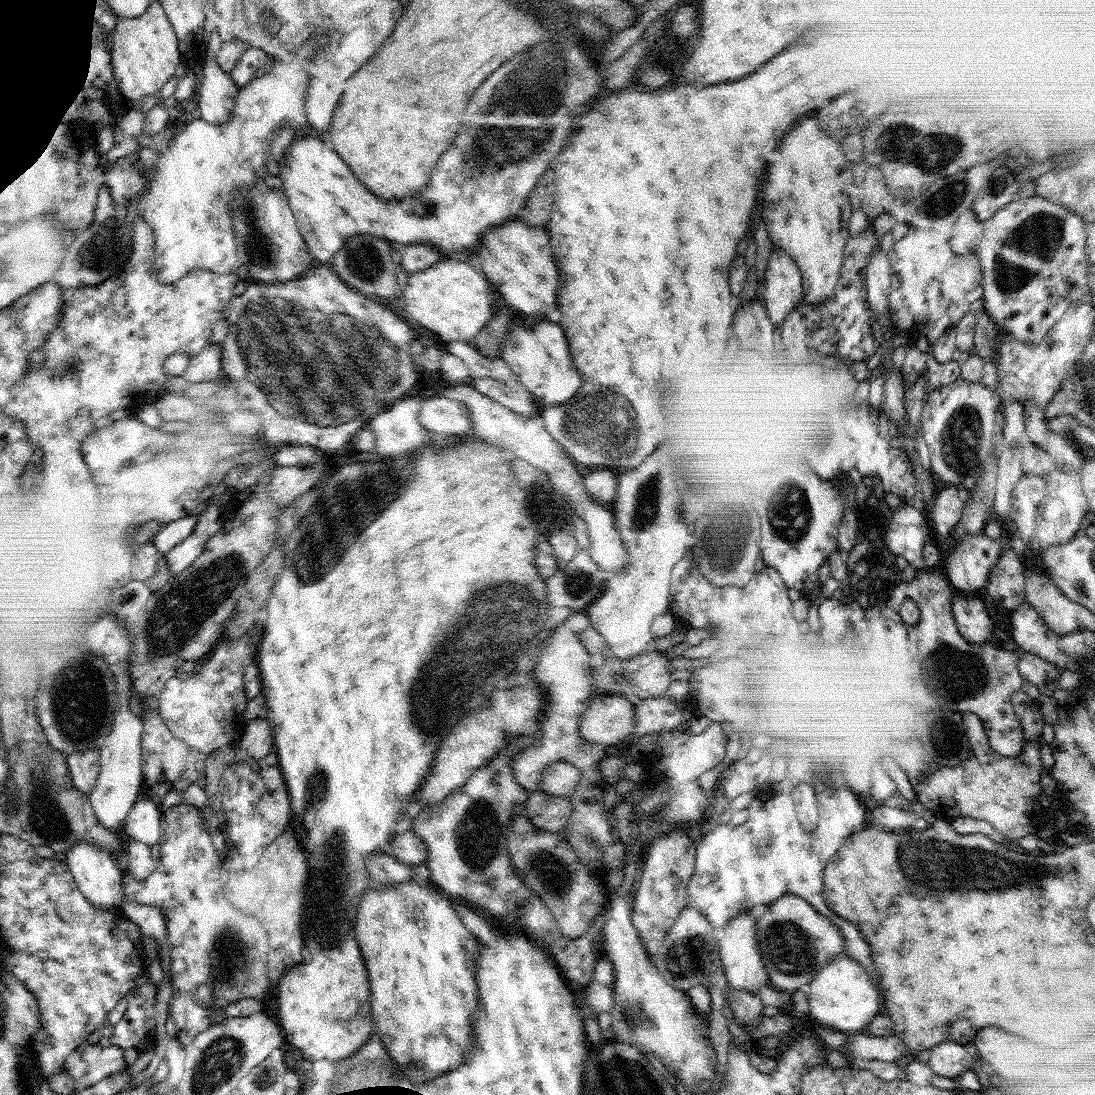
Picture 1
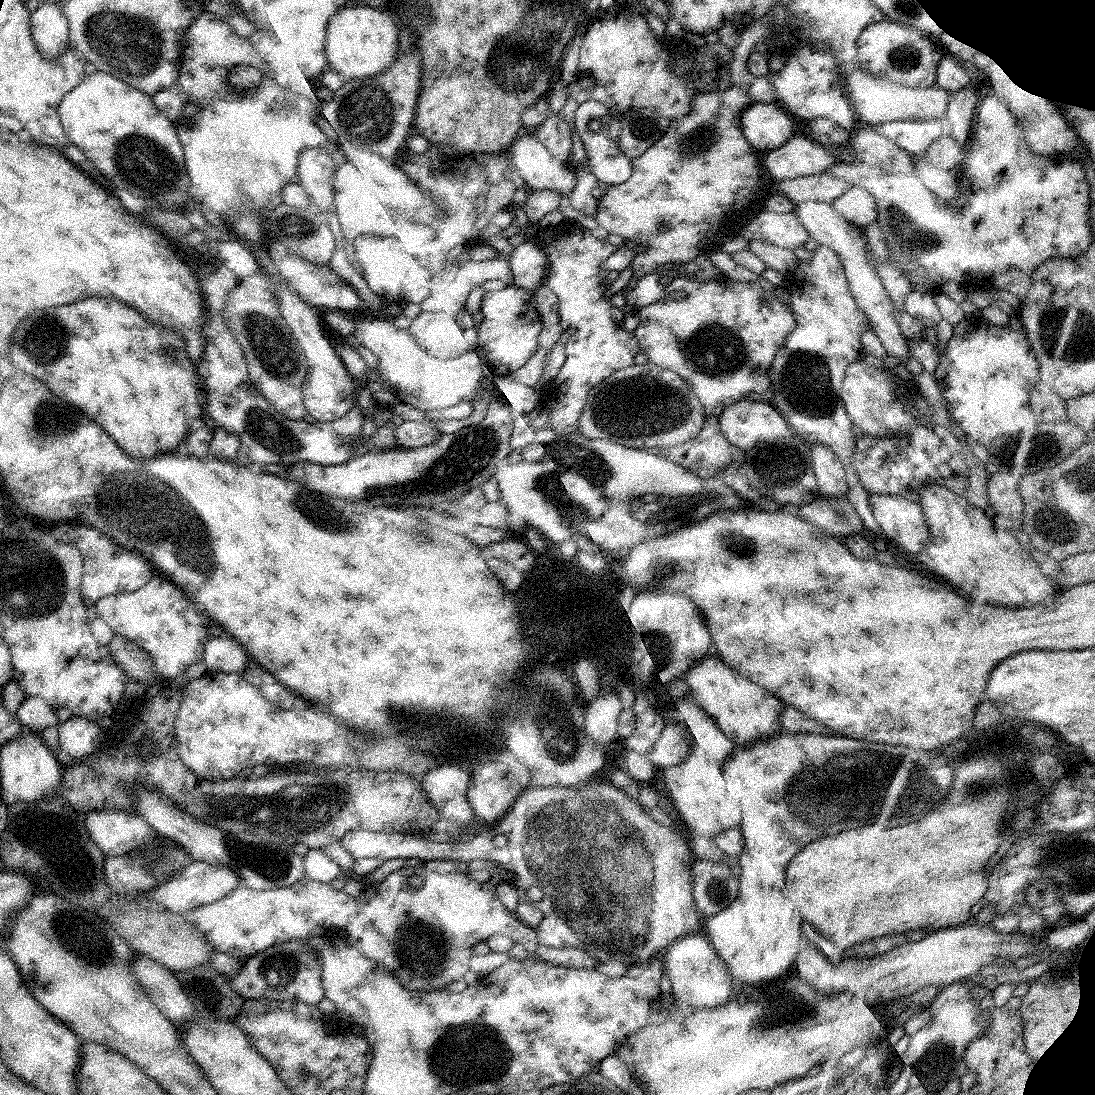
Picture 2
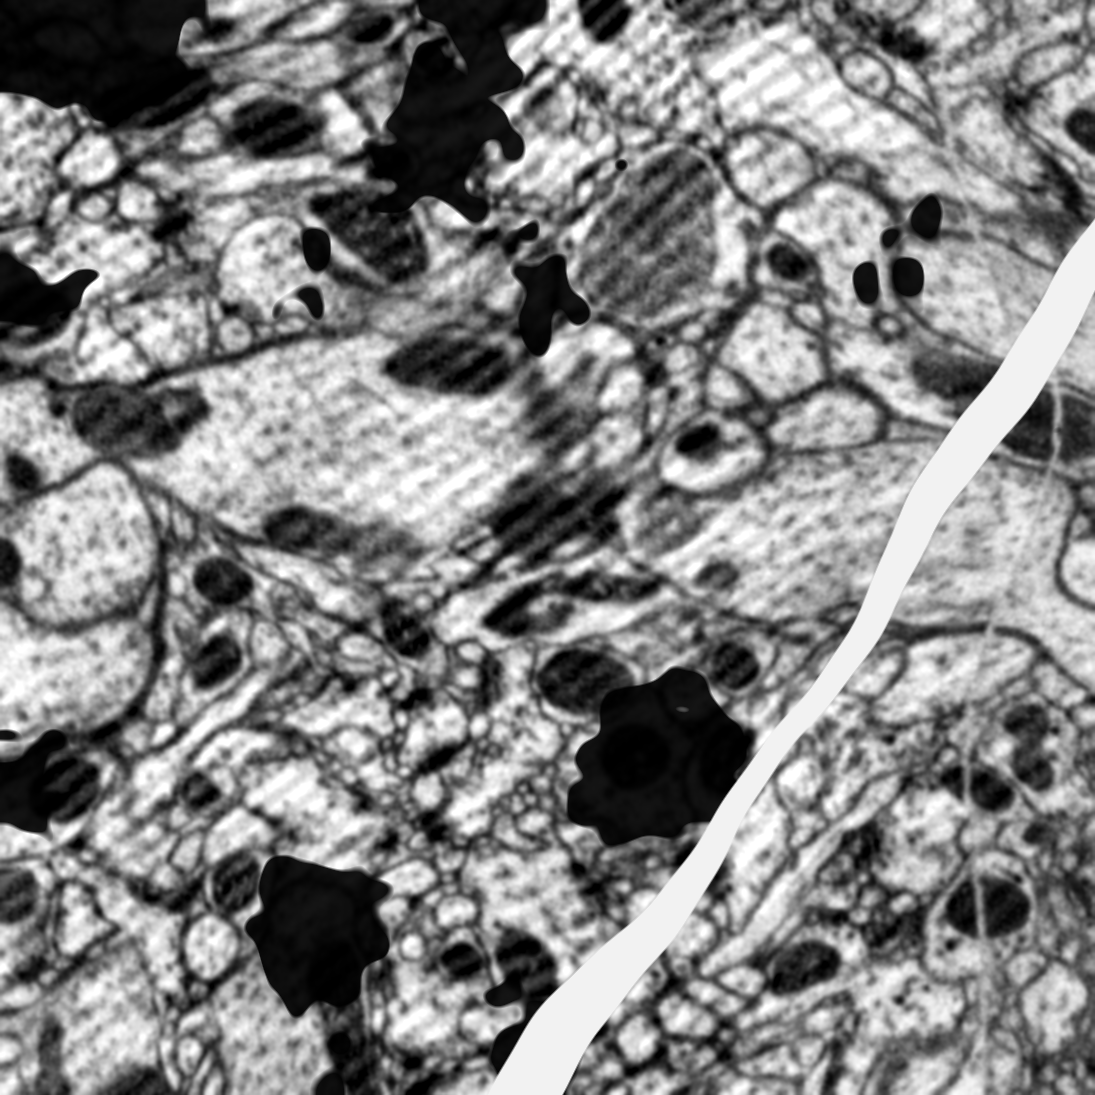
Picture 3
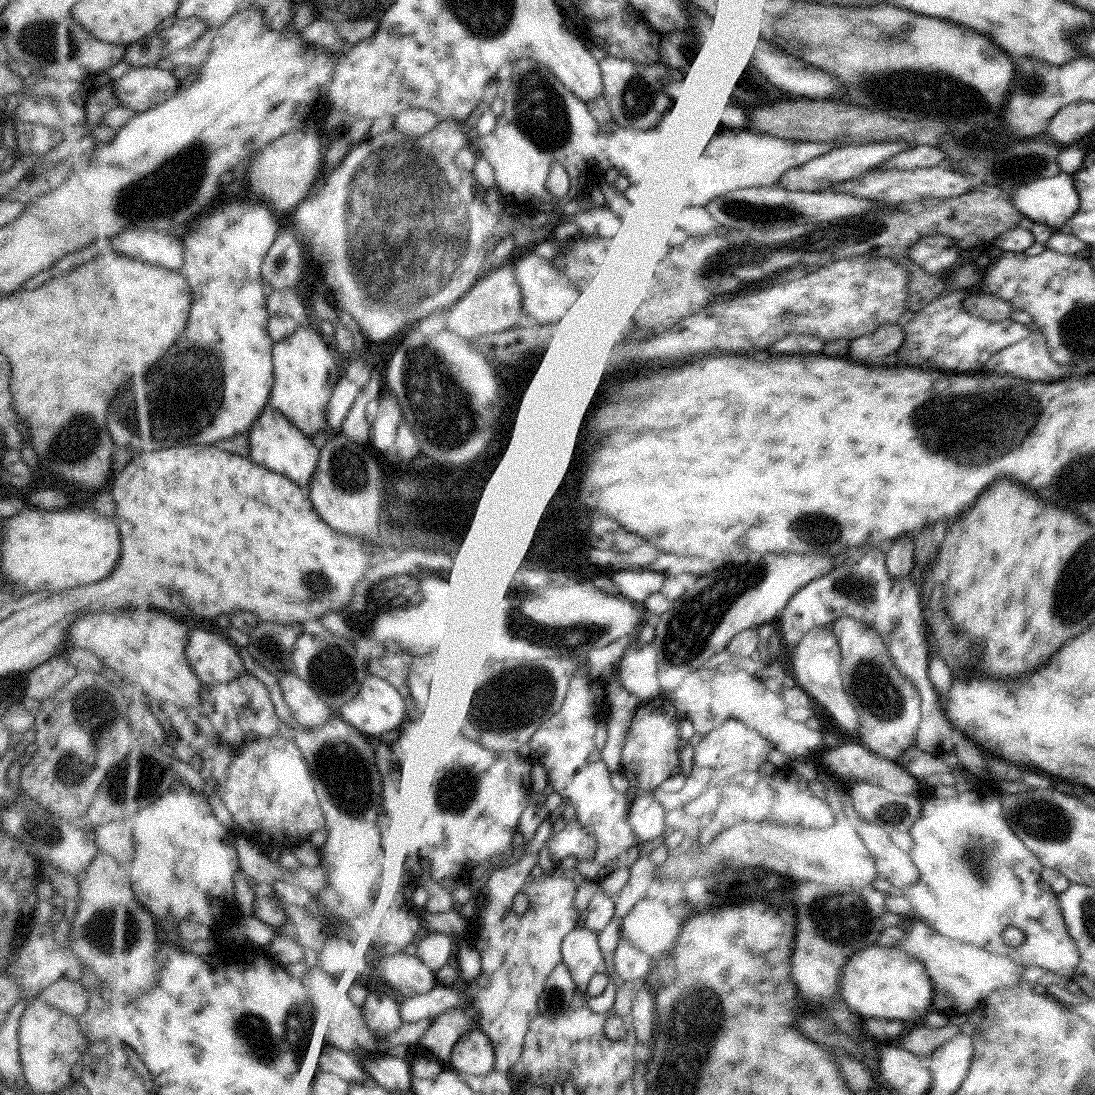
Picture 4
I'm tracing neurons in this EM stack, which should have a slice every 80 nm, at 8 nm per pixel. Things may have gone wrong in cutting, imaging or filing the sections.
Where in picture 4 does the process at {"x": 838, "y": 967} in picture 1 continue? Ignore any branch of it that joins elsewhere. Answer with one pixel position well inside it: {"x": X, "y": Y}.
{"x": 889, "y": 986}

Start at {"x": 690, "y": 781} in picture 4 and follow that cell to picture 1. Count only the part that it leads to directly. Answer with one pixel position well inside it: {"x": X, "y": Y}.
{"x": 737, "y": 777}

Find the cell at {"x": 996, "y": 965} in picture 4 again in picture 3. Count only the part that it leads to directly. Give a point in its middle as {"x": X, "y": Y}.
{"x": 158, "y": 932}

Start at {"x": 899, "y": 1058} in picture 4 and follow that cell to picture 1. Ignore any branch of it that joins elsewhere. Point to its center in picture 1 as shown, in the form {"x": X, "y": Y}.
{"x": 948, "y": 1060}

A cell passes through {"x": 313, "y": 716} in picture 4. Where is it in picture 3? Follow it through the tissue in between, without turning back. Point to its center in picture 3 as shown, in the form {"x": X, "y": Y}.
{"x": 789, "y": 656}

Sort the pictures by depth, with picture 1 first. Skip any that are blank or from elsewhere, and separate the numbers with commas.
1, 3, 2, 4

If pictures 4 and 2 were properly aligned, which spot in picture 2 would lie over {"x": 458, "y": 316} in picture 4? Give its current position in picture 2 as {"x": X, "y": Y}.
{"x": 526, "y": 779}

